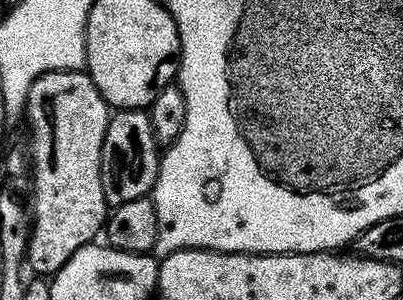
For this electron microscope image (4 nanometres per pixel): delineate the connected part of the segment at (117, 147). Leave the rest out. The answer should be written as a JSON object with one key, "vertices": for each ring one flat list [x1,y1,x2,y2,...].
{"vertices":[[121,108,111,112,111,121,105,130,105,142,101,146,101,186,103,197,108,205,133,202,133,198,148,195,154,189,155,179,159,176,161,145,153,134,150,115,137,108]]}

